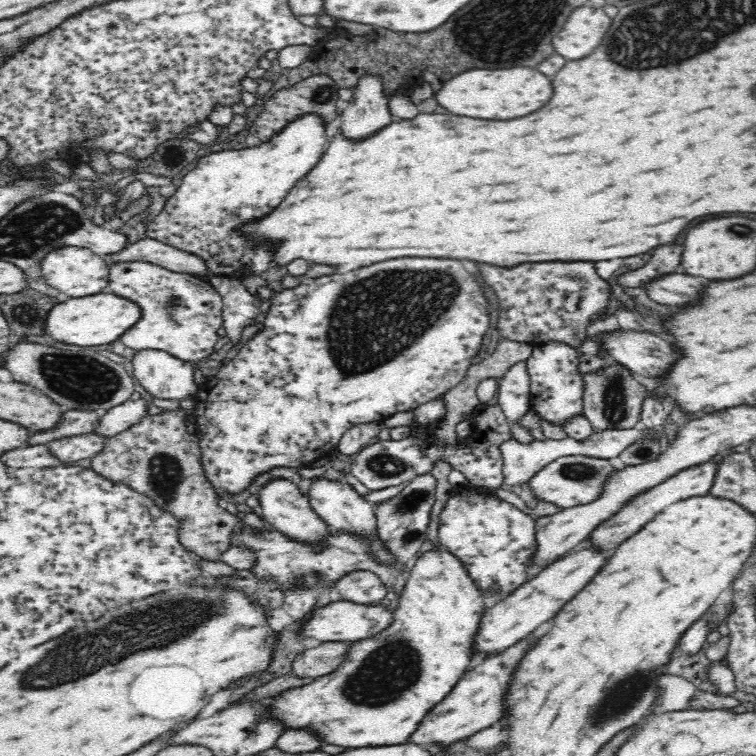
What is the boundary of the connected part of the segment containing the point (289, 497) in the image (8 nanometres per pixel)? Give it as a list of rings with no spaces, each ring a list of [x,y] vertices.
[[[274,480],[272,484],[264,486],[260,490],[260,506],[262,506],[262,520],[266,524],[270,524],[278,534],[282,534],[284,538],[304,544],[308,548],[318,550],[318,554],[322,550],[328,548],[328,538],[332,536],[332,528],[326,524],[326,520],[316,514],[316,510],[312,510],[310,498],[304,496],[292,482],[288,480]]]

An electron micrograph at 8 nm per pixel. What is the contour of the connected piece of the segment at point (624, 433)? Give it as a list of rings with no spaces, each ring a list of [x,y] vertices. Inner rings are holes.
[[[626,428],[626,430],[596,430],[592,436],[588,436],[582,442],[576,442],[574,438],[564,438],[564,440],[544,440],[544,442],[530,442],[522,444],[518,440],[508,440],[500,444],[500,452],[504,458],[504,484],[506,486],[524,486],[528,484],[528,478],[532,478],[538,470],[542,470],[546,464],[564,458],[564,456],[584,456],[584,458],[600,458],[600,460],[612,460],[618,458],[630,444],[648,438],[650,432],[644,428]]]

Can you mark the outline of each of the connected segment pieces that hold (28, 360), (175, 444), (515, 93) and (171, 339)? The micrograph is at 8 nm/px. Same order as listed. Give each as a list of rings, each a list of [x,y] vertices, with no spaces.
[[[32,340],[14,344],[6,350],[2,368],[10,370],[16,382],[24,382],[42,390],[54,402],[70,410],[96,410],[100,416],[110,412],[110,408],[130,400],[134,390],[138,388],[136,380],[130,378],[124,366],[82,346],[52,348],[44,344],[32,344]]]
[[[182,400],[178,410],[164,410],[158,416],[146,416],[140,424],[110,438],[108,444],[104,446],[104,450],[90,462],[92,464],[90,468],[96,470],[98,474],[102,474],[104,478],[110,478],[120,484],[128,484],[134,492],[146,494],[146,496],[154,498],[158,506],[172,510],[184,524],[184,530],[182,530],[184,546],[188,546],[192,552],[196,552],[202,560],[222,562],[226,550],[232,548],[232,538],[234,538],[234,530],[238,526],[238,518],[218,506],[216,494],[202,474],[200,440],[198,440],[198,436],[188,432],[188,424],[186,424],[188,420],[192,420],[192,412],[194,412],[194,400]]]
[[[516,66],[508,70],[466,70],[460,76],[448,80],[436,94],[436,100],[440,102],[440,106],[458,116],[484,120],[512,120],[540,110],[544,104],[548,104],[552,94],[554,88],[550,78],[546,78],[534,68]]]
[[[120,260],[110,264],[108,290],[140,304],[144,312],[144,318],[120,338],[124,346],[132,350],[166,350],[184,362],[200,362],[214,354],[218,330],[224,326],[224,300],[208,280],[172,272],[152,262]]]

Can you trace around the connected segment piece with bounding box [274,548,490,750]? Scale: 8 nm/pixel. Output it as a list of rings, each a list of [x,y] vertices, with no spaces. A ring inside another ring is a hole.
[[[434,548],[414,560],[404,582],[406,588],[400,596],[400,606],[394,612],[394,622],[386,630],[374,638],[354,642],[342,666],[330,676],[286,690],[274,698],[276,718],[288,722],[288,730],[310,726],[326,740],[326,744],[342,746],[346,750],[400,746],[416,734],[426,716],[430,716],[444,700],[452,698],[452,690],[460,684],[464,674],[468,674],[466,670],[478,654],[476,640],[490,602],[482,598],[462,562],[458,562],[446,548]]]

